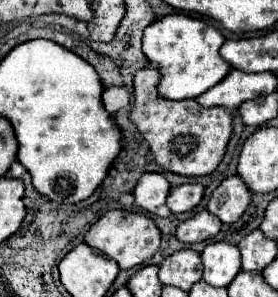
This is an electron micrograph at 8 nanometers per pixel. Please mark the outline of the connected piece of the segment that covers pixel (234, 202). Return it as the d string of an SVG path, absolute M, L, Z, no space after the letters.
M234 175L222 181L220 187L212 193L208 201L208 211L214 213L222 223L232 225L236 223L250 205L250 189L246 187L244 179Z

